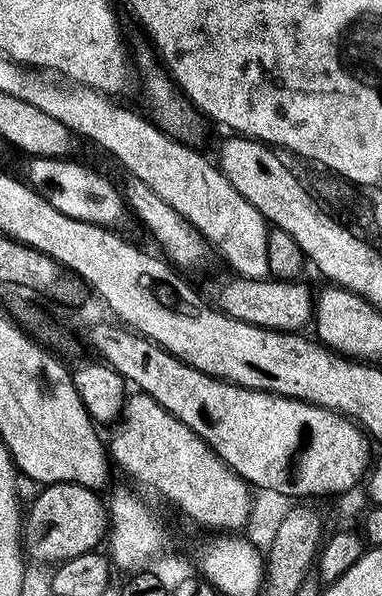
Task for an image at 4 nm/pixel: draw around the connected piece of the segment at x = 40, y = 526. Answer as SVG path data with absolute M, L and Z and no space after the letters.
M51 483L40 488L41 491L33 499L33 504L30 505L29 511L24 512L23 515L23 551L30 560L33 559L37 563L51 563L50 565L58 565L67 562L68 559L79 557L81 554L89 552L96 552L102 546L103 540L106 538L109 530L109 513L107 510L107 503L104 498L100 499L98 492L92 487L84 487L78 483Z

